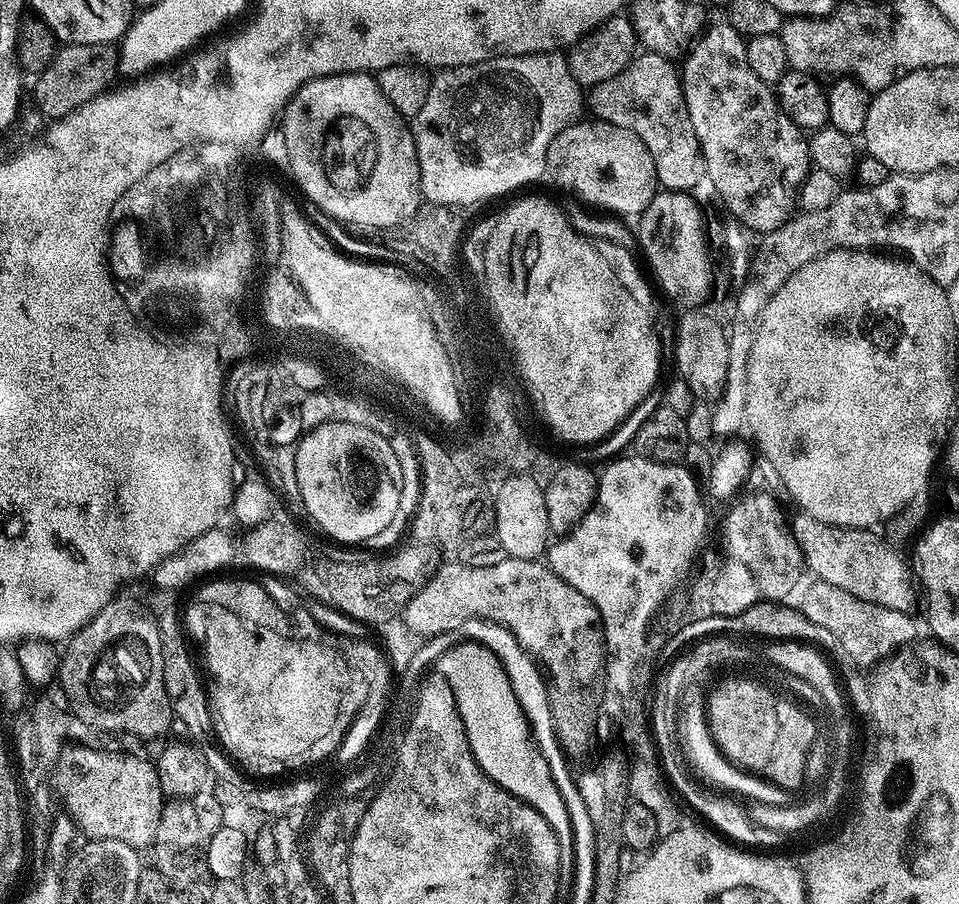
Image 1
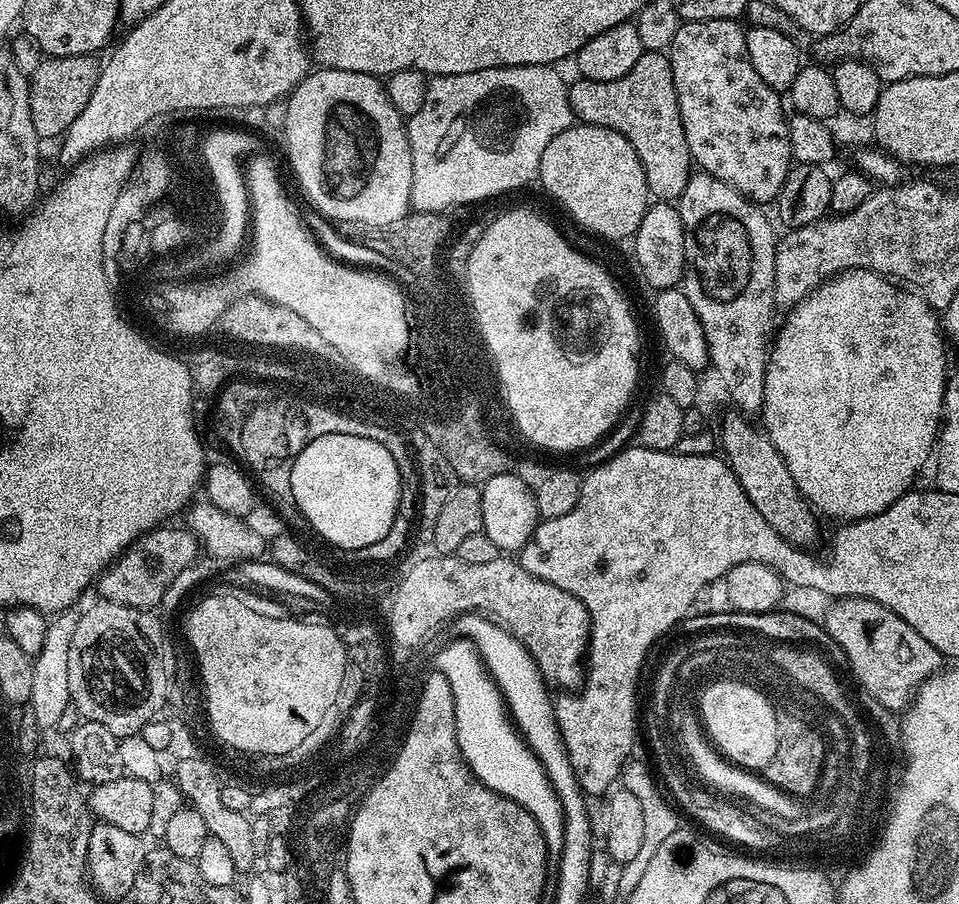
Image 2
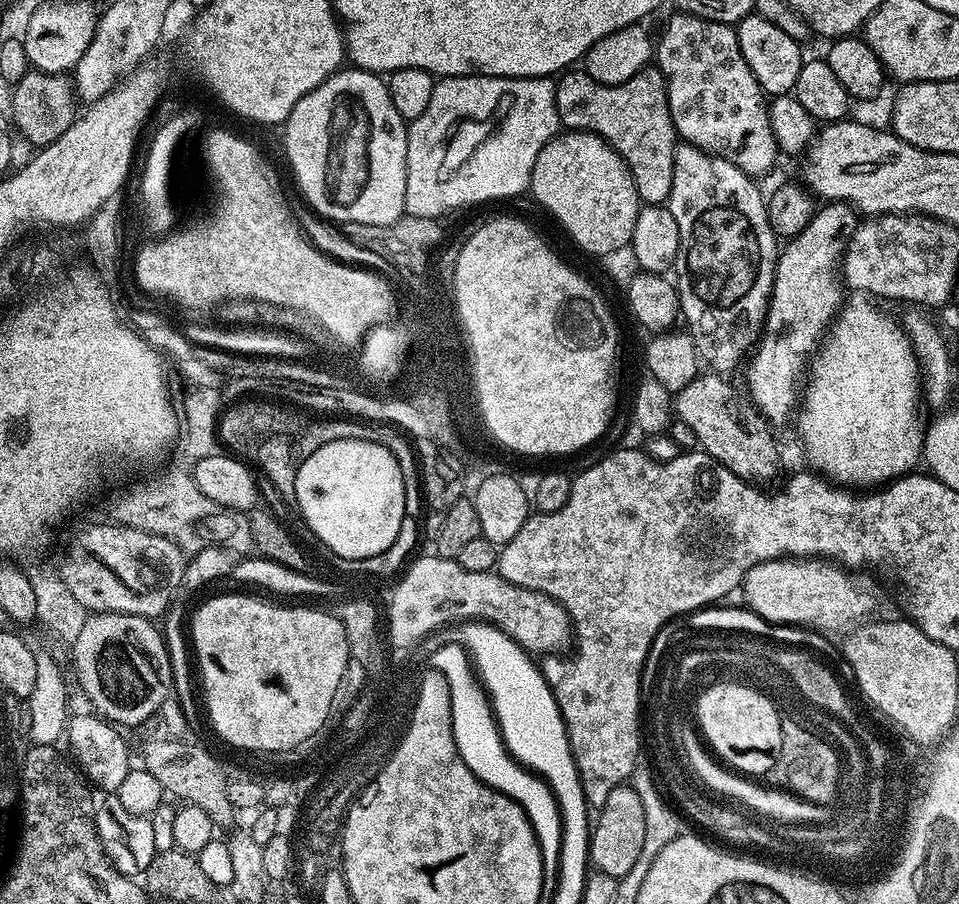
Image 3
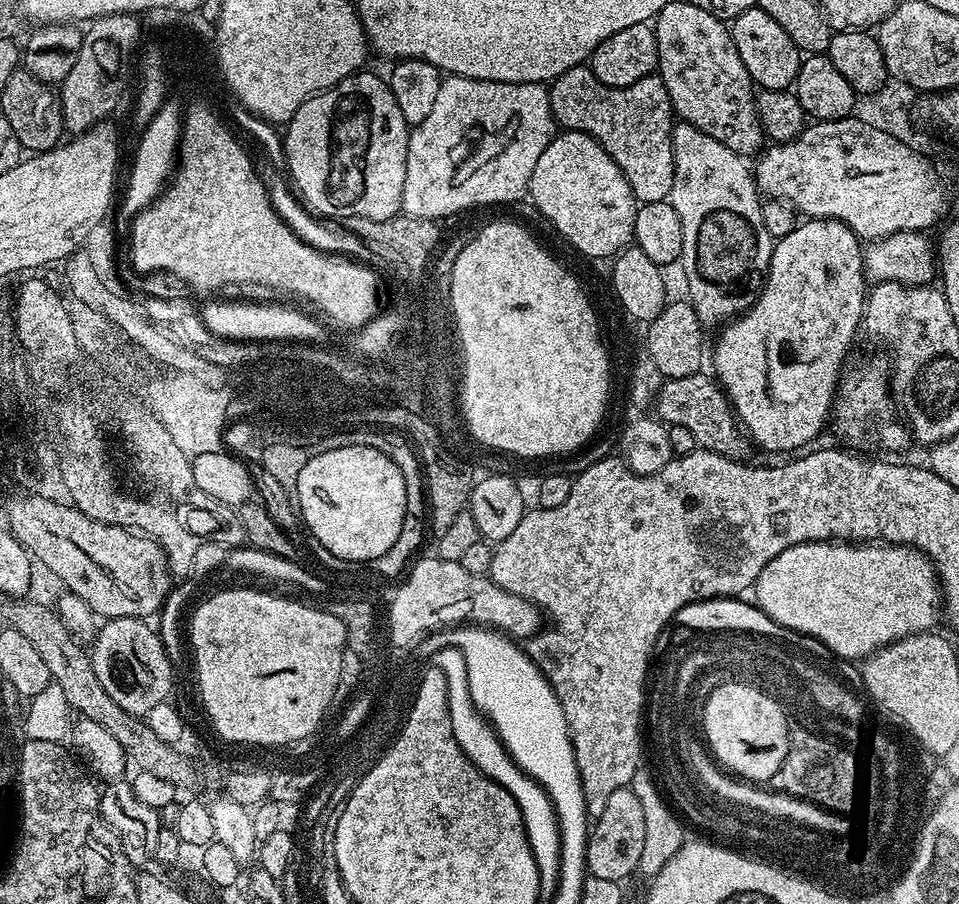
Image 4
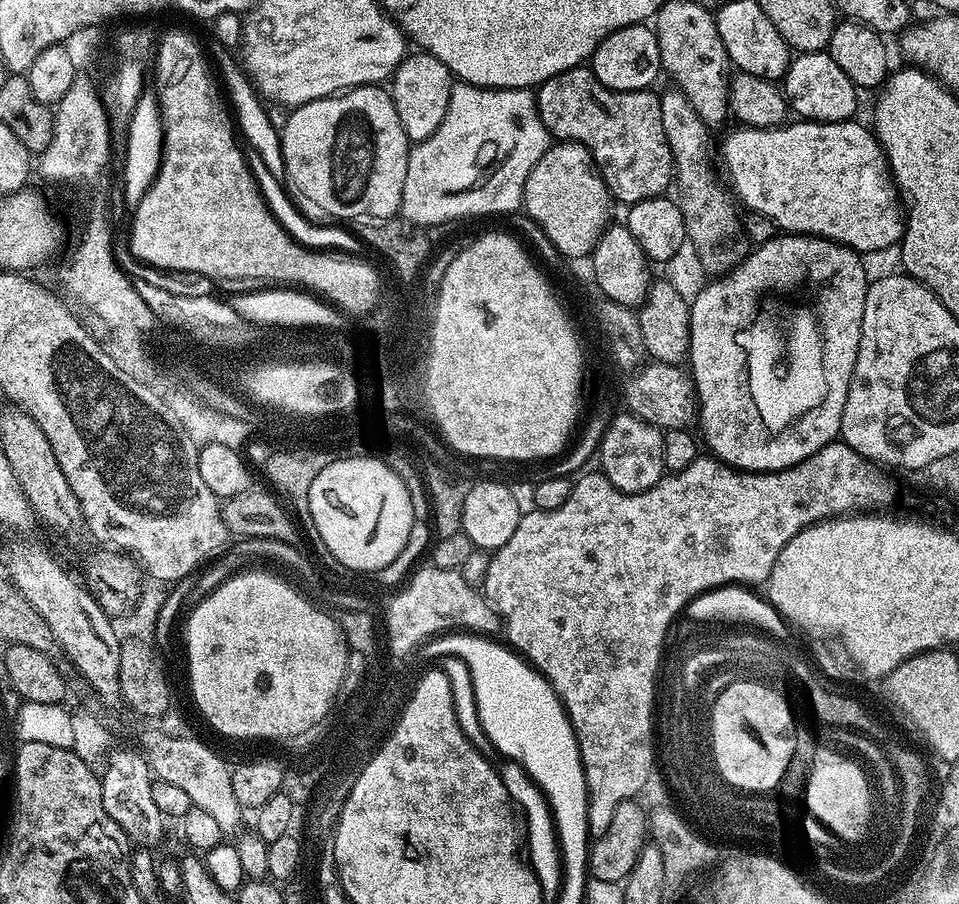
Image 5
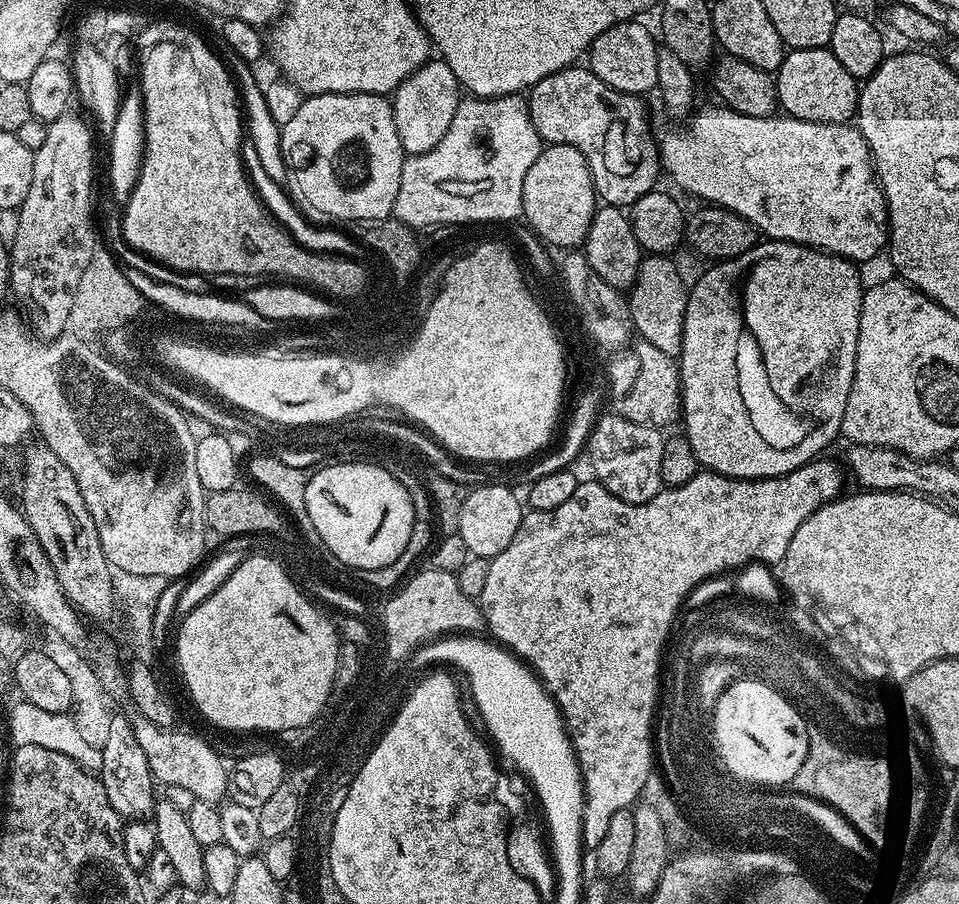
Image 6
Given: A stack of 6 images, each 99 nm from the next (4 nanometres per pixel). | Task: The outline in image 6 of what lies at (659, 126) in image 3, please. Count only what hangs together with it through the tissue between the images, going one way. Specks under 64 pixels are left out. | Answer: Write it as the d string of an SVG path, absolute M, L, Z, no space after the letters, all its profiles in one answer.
M573 66L542 78L542 82L538 82L527 93L526 99L530 122L534 122L534 130L538 130L545 145L569 144L582 150L582 154L588 159L597 197L605 205L627 209L634 202L638 202L638 198L657 187L656 179L662 176L660 150L657 137L652 137L648 108L640 101L643 99L639 95L619 92L606 86L606 82L602 82L602 78L598 78L587 66Z

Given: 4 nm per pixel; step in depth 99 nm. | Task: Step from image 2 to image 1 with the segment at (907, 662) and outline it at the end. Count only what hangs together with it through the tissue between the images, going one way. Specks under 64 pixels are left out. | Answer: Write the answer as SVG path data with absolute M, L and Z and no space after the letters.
M812 582L805 590L804 597L798 601L798 607L806 614L806 618L810 618L810 622L818 622L818 626L830 630L830 634L838 638L839 651L845 652L852 664L857 661L868 663L876 660L877 656L883 656L894 646L911 645L916 636L916 624L909 613L854 598L854 594L838 590L838 586Z

